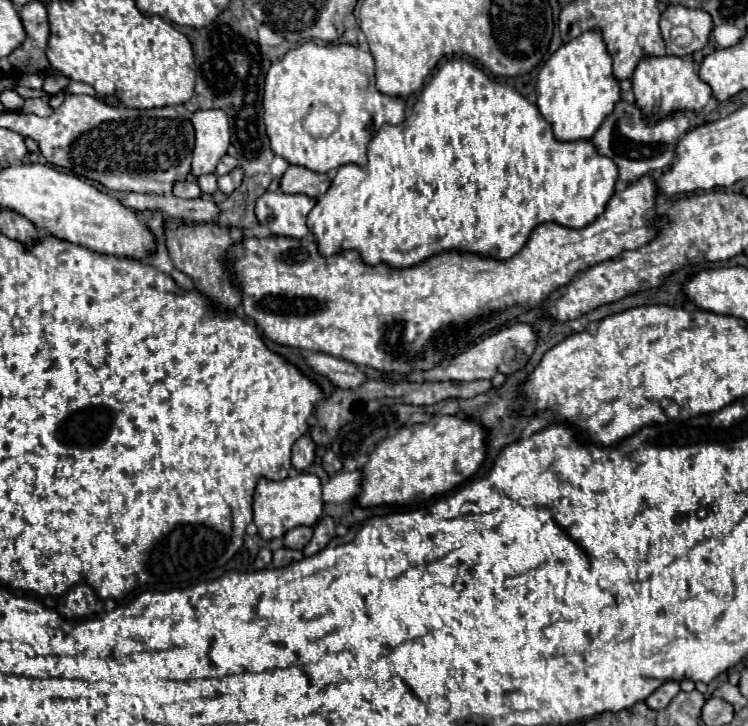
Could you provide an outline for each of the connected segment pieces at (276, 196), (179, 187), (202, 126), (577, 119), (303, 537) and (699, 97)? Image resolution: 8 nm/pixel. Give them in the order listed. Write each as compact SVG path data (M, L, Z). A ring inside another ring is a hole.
M264 193L256 201L256 217L260 225L268 227L272 233L300 239L310 235L306 215L314 205L316 199L300 193Z
M186 179L186 181L176 183L174 195L184 197L184 199L194 199L194 197L200 197L200 187L198 187L198 183L194 179Z
M198 109L192 115L192 125L196 131L196 147L192 159L192 175L214 173L222 155L230 147L230 127L224 111Z
M600 29L584 31L550 55L538 73L536 95L536 105L544 119L552 123L556 139L576 141L594 135L620 99L620 85L612 73L612 57Z
M296 527L284 535L284 547L290 549L304 549L312 539L312 527Z
M662 55L662 57L642 57L634 75L632 75L632 89L636 97L636 105L644 109L646 117L660 119L676 109L694 109L702 111L708 103L712 89L704 83L694 67L692 59L676 57L676 55Z

